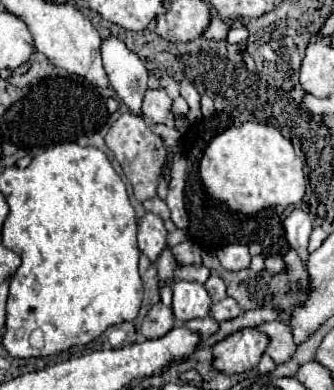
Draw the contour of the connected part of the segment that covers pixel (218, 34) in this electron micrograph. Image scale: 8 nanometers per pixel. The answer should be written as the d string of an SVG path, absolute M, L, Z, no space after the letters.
M214 18L204 34L206 34L206 40L226 40L228 24L224 20L220 20L220 18Z

